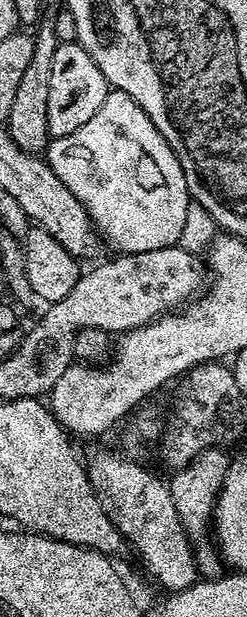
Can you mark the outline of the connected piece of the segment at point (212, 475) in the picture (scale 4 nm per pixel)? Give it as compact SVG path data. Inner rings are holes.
M210 448L198 455L192 463L177 470L171 476L173 478L169 478L168 481L176 513L180 517L181 525L193 542L194 559L198 572L206 579L221 577L224 573L224 562L210 536L214 504L231 463L231 458L225 453L227 452L223 448Z

